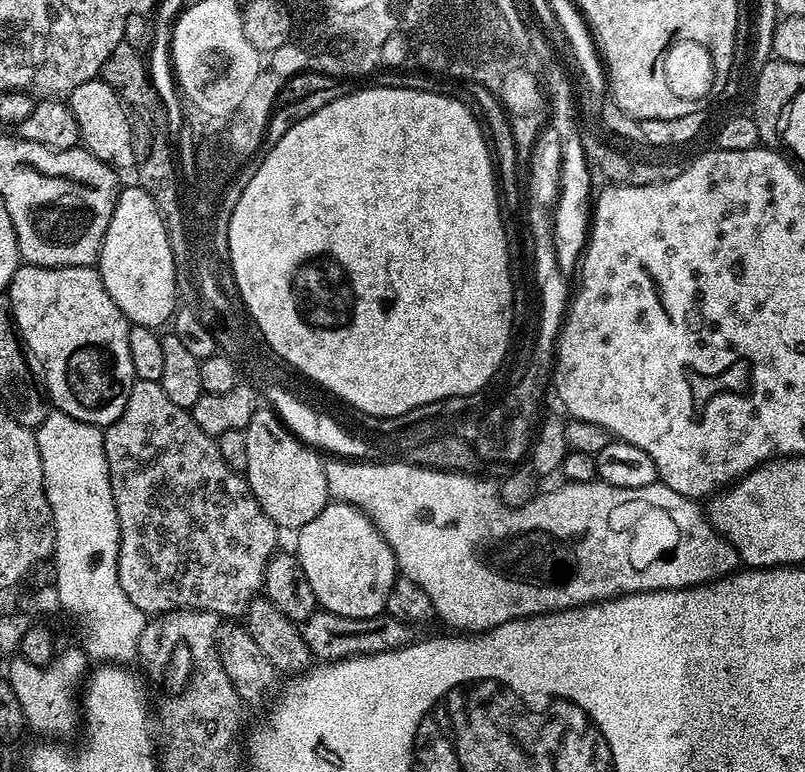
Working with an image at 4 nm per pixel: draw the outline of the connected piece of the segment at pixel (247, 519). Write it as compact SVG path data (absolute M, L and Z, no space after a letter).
M137 380L130 390L130 398L126 398L126 410L110 425L103 429L106 462L110 470L110 490L114 494L114 506L118 514L120 527L120 549L118 550L118 582L122 590L126 590L126 598L138 606L145 614L163 614L173 610L191 610L194 612L212 612L215 616L243 617L252 601L261 595L264 587L264 571L268 561L277 551L276 535L278 529L275 522L264 513L262 506L254 498L247 479L235 472L222 458L216 440L198 430L198 422L194 422L191 411L182 406L174 406L170 398L162 390L162 386L154 382Z

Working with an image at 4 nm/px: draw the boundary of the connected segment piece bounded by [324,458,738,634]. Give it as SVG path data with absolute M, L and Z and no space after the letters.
M328 458L324 460L324 469L326 470L326 478L328 479L328 494L333 501L341 504L353 504L360 511L364 512L374 522L374 526L382 534L382 538L386 538L386 542L390 546L390 550L396 559L396 567L399 575L410 582L418 582L418 586L422 586L422 590L426 590L426 595L430 597L430 602L434 602L434 610L439 619L444 619L449 624L449 629L463 630L468 634L479 634L488 631L490 628L496 628L499 624L505 624L511 620L523 620L525 616L542 616L546 612L561 612L570 608L580 608L584 604L598 604L601 600L615 600L618 596L628 596L632 592L647 590L649 592L661 592L667 588L694 588L697 584L710 584L714 580L721 579L722 574L731 574L737 571L738 557L736 549L728 544L723 538L716 533L709 522L705 509L701 507L695 500L688 500L682 494L678 494L674 490L670 490L670 486L662 483L654 483L650 486L642 486L641 488L619 488L618 486L610 486L603 482L593 482L591 484L569 484L561 483L561 488L556 488L553 492L541 491L532 497L532 500L526 506L521 508L506 508L500 500L500 493L495 483L484 480L480 476L463 476L461 472L435 472L433 468L417 468L416 465L407 462L401 464L372 464L373 462L345 462L340 458Z

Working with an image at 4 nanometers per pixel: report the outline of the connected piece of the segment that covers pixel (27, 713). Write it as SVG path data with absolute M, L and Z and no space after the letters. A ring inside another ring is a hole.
M79 647L76 648L68 648L64 653L61 651L44 667L32 665L21 658L11 661L13 664L6 672L6 679L10 682L10 686L14 686L14 694L18 694L18 702L22 702L24 719L29 729L37 728L40 732L64 732L71 726L71 712L75 708L77 711L78 708L77 701L75 704L72 699L75 696L77 699L78 685L85 679L90 668L87 655Z

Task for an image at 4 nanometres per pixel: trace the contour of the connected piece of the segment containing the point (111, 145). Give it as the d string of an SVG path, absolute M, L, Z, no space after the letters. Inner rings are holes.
M99 78L87 80L70 93L70 107L80 131L80 144L94 154L94 158L117 170L133 167L132 121L117 89Z

